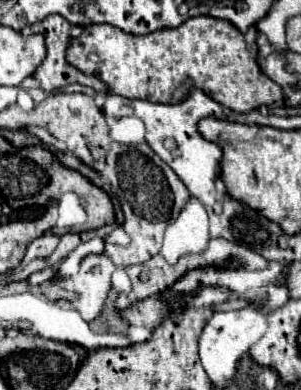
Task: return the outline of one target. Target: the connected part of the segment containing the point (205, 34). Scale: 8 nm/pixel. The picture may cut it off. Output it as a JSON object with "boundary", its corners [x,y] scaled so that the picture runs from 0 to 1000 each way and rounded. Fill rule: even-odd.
{"boundary":[[[651,41],[618,51],[591,72],[545,72],[498,82],[485,92],[425,87],[372,62],[312,62],[286,67],[279,82],[239,103],[233,133],[219,133],[233,164],[286,190],[339,200],[365,236],[412,251],[472,251],[532,267],[591,267],[625,251],[625,241],[658,226],[738,272],[777,287],[831,287],[864,272],[897,272],[944,251],[937,226],[897,205],[857,169],[857,113],[817,108],[817,92],[757,51],[718,51],[698,41]]]}

